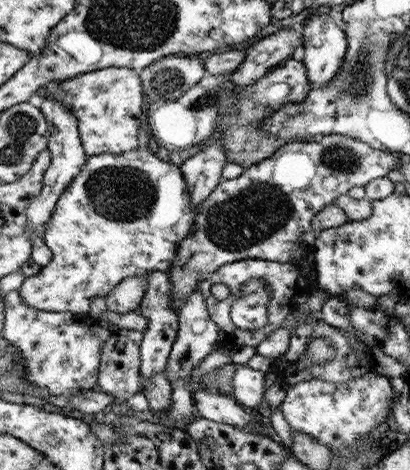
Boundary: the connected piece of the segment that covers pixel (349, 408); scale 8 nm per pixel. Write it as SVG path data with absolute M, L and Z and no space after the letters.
M370 372L357 378L357 380L349 380L349 382L341 384L321 379L303 381L286 389L285 397L280 403L280 409L293 430L301 431L301 433L317 438L331 449L348 448L359 438L366 437L371 429L377 427L379 423L387 421L385 419L387 419L389 411L392 411L389 409L393 405L394 397L389 380L387 377L377 376Z

